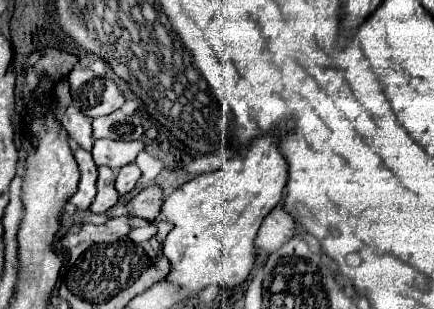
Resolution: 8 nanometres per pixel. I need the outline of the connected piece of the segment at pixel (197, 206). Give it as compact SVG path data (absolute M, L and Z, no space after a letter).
M257 137L257 141L249 145L249 149L241 149L237 157L225 161L217 171L199 175L179 187L173 195L165 197L159 217L175 225L163 241L163 253L173 267L167 279L175 281L181 291L191 293L197 293L211 283L229 289L243 283L257 259L253 239L259 231L261 221L281 201L283 189L287 185L287 173L289 165L285 157L281 157L281 149L277 149L277 141L273 141L273 137Z

